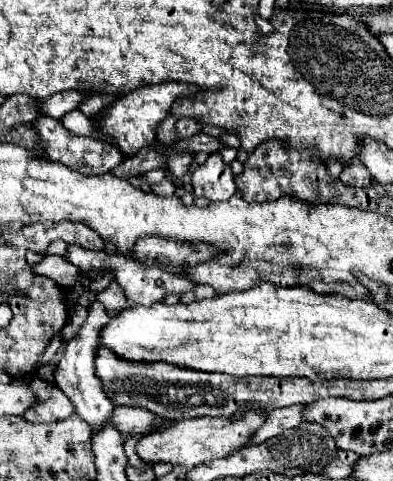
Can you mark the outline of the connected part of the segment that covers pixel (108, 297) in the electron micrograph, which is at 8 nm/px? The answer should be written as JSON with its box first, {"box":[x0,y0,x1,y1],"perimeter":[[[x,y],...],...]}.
{"box":[97,282,129,316],"perimeter":[[[111,282],[105,290],[97,292],[97,300],[105,304],[109,316],[119,316],[121,310],[127,310],[129,304],[123,296],[123,290],[119,290],[119,284],[117,282]]]}

